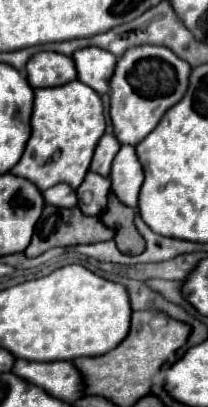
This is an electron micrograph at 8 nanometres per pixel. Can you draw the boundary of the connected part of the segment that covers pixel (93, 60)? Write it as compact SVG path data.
M85 47L73 53L77 65L77 79L91 85L99 95L109 91L109 79L115 71L117 57L99 47Z

